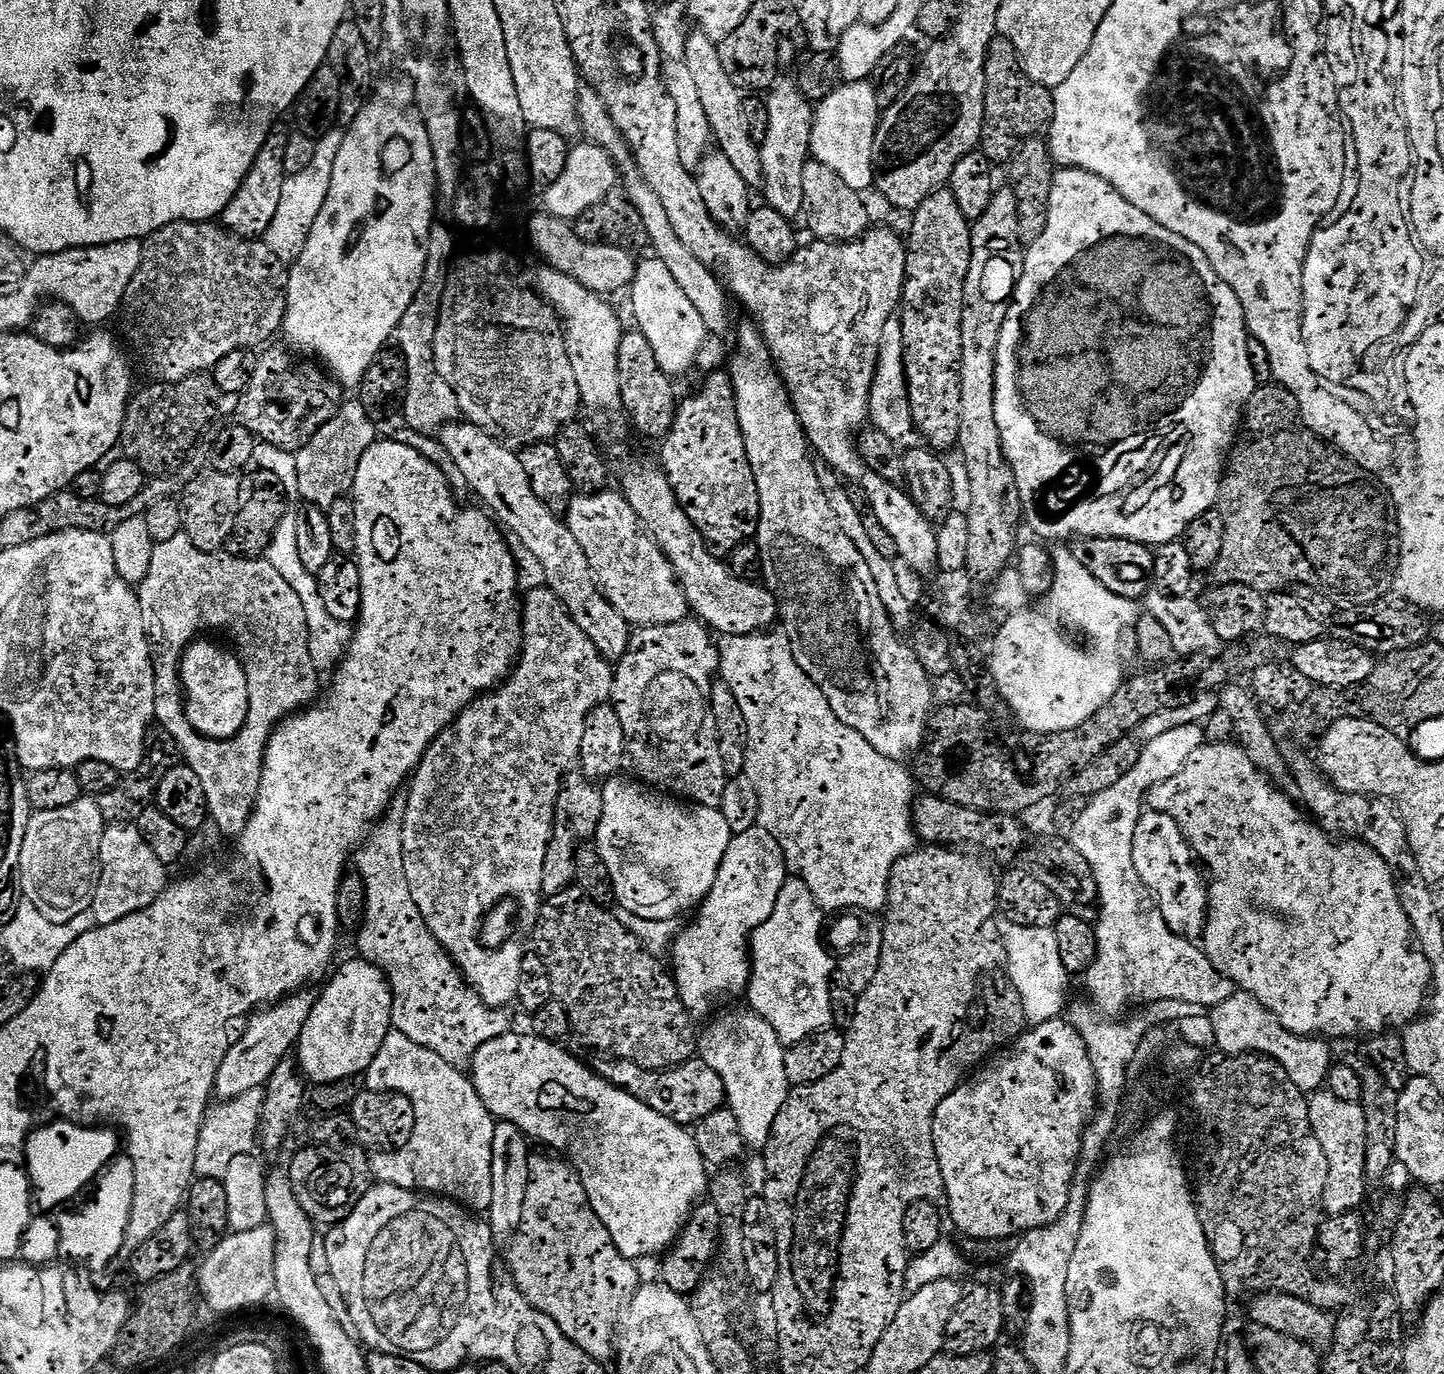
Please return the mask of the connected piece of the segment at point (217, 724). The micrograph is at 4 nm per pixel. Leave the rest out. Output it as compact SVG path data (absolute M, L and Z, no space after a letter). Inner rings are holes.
M204 638L184 649L178 660L180 686L183 691L184 710L190 720L193 733L201 732L203 739L225 742L231 741L242 730L243 717L230 713L230 706L243 697L243 677L235 668L236 653L226 652ZM204 640L204 641L202 641ZM233 664L233 666L231 665Z

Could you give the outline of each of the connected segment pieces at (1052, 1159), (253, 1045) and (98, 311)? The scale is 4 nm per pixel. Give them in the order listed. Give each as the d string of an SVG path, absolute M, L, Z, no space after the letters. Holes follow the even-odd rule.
M1053 1022L1051 1024L1038 1024L1031 1030L1025 1031L1016 1037L1005 1050L1001 1062L992 1068L982 1068L978 1081L961 1083L948 1097L940 1103L936 1117L932 1119L932 1141L936 1147L936 1157L940 1163L940 1180L944 1184L946 1194L958 1194L960 1198L954 1200L968 1200L968 1220L970 1220L970 1206L972 1206L972 1220L980 1220L984 1234L996 1226L992 1226L992 1218L988 1218L990 1210L1014 1210L1014 1238L1035 1228L1045 1227L1055 1222L1064 1211L1070 1208L1068 1195L1072 1192L1072 1179L1076 1176L1076 1159L1082 1156L1080 1143L1084 1140L1084 1132L1089 1123L1084 1121L1084 1108L1088 1108L1088 1092L1092 1092L1092 1082L1098 1078L1091 1065L1090 1054L1087 1053L1085 1042L1079 1036L1078 1030L1067 1022Z
M303 988L290 994L275 1003L274 1008L263 1009L253 1017L254 1026L250 1027L239 1039L231 1043L230 1052L225 1054L219 1064L218 1074L215 1078L214 1094L217 1099L227 1102L252 1089L263 1087L275 1068L285 1059L295 1040L298 1027L313 1012L322 990L318 988ZM259 1014L259 1015L258 1015ZM220 1097L220 1098L219 1098Z
M127 240L121 244L103 244L97 248L72 248L69 252L54 252L52 255L52 268L54 268L54 283L50 285L51 291L56 291L55 299L68 305L75 313L76 320L85 324L100 324L117 315L118 309L124 302L124 292L128 283L140 265L139 240Z

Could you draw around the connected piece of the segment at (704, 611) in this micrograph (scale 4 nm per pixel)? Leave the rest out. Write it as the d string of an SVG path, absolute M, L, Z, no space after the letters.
M680 544L680 548L672 548L672 556L676 556L676 563L670 568L682 589L683 599L691 615L711 631L713 628L720 632L721 637L751 636L767 629L764 628L767 624L775 622L777 597L772 597L766 589L744 580L748 578L733 574L729 565L719 564L708 548L703 552L684 552L684 544Z

